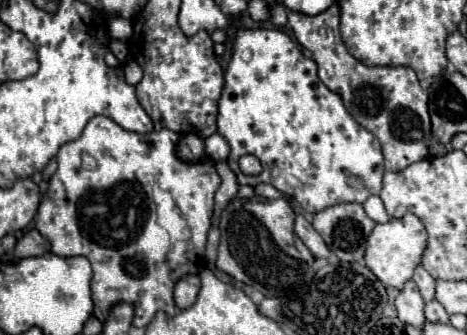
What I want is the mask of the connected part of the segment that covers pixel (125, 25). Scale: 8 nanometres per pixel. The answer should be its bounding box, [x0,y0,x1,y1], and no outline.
[109,18,131,40]

